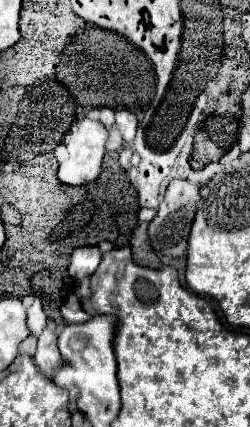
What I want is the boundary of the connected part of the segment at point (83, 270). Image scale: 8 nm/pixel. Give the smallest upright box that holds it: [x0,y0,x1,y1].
[68,246,102,280]

